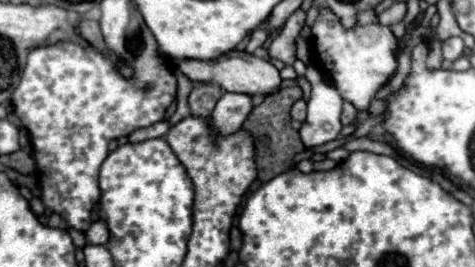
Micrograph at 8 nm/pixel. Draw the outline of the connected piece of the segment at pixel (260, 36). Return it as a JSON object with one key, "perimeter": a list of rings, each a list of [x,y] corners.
{"perimeter":[[[258,28],[258,30],[254,30],[254,32],[252,32],[252,36],[250,36],[250,42],[248,42],[246,50],[248,50],[248,52],[254,52],[254,50],[256,50],[258,46],[262,46],[266,40],[268,40],[268,32],[266,32],[264,28]]]}

